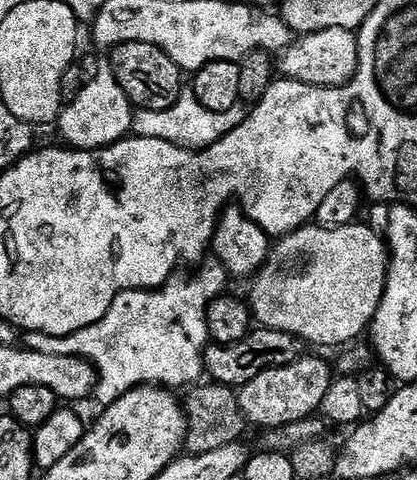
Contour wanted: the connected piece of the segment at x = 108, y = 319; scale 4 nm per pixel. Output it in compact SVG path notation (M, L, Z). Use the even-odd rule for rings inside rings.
M216 259L206 260L194 273L197 274L190 281L184 281L181 275L174 275L160 289L128 289L113 300L103 319L60 338L60 352L66 353L68 357L81 357L84 361L90 361L97 370L95 401L98 401L98 406L115 403L127 395L127 391L138 389L141 385L159 385L177 391L180 385L192 386L202 380L205 373L205 350L211 341L207 327L207 307L226 292L225 284L230 284L231 278Z

